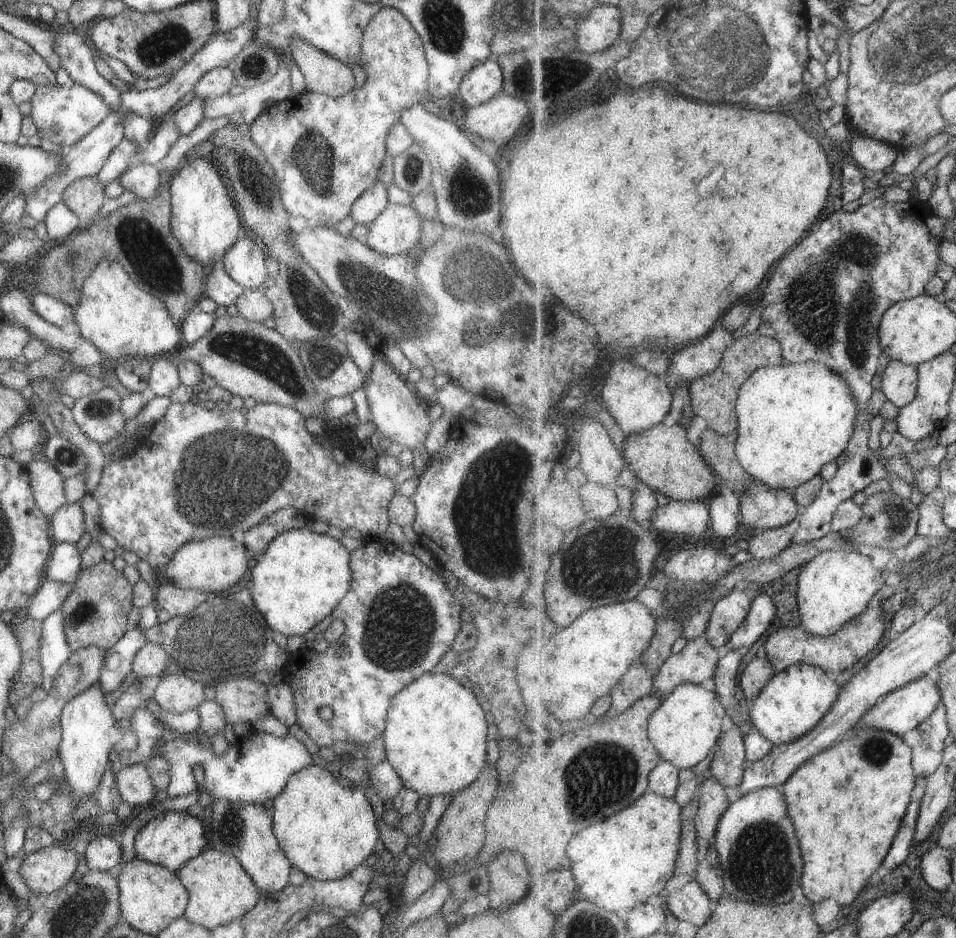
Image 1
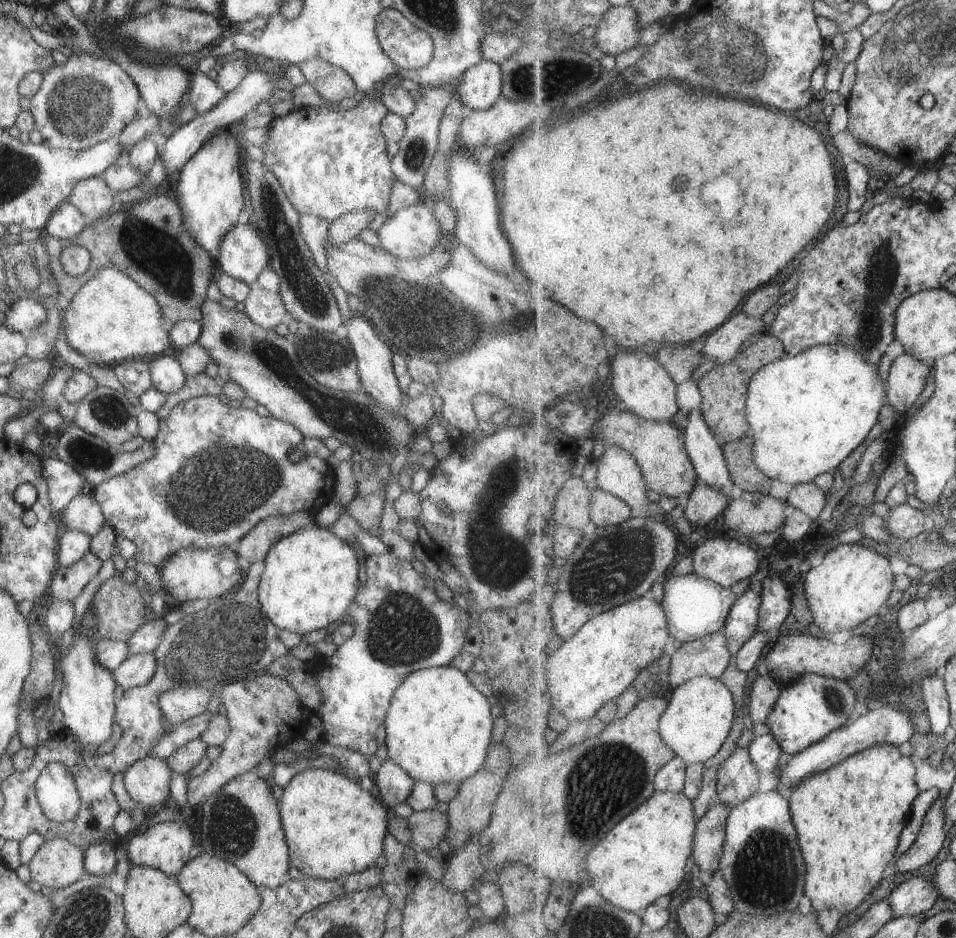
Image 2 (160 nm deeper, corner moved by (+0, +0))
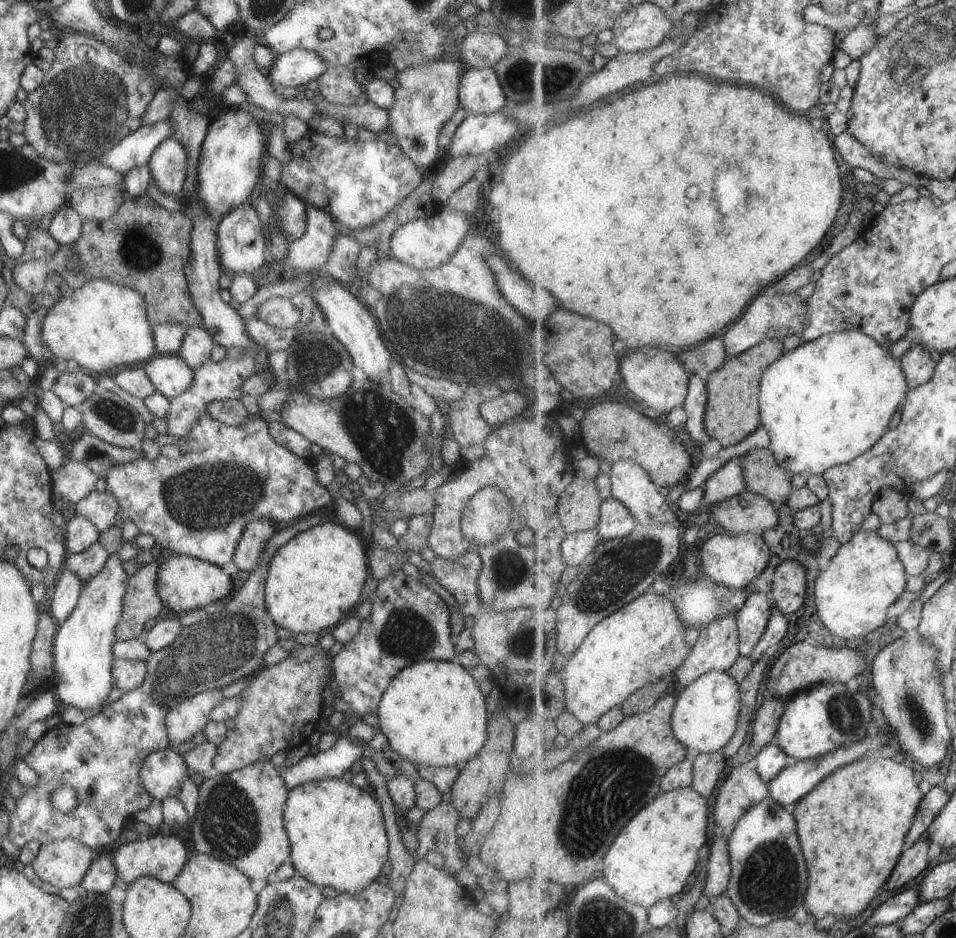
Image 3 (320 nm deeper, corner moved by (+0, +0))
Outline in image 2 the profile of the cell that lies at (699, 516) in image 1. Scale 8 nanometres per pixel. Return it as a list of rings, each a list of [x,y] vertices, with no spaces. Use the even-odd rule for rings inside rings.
[[[698,483],[685,504],[684,516],[693,525],[707,524],[723,514],[731,499],[719,489]]]

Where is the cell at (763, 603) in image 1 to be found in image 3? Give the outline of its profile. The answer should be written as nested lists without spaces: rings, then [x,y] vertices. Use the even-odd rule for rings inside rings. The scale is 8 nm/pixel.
[[[797,560],[783,561],[772,576],[771,600],[787,616],[803,608],[807,600],[807,568]]]

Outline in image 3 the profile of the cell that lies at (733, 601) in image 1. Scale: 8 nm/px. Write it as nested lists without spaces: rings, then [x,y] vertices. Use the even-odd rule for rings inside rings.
[[[751,592],[743,608],[738,610],[738,629],[743,656],[751,658],[756,644],[767,630],[772,608],[770,593]]]

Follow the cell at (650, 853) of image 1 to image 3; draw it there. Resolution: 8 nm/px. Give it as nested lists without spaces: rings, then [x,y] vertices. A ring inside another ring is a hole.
[[[692,786],[661,792],[630,822],[605,857],[605,878],[619,896],[645,908],[681,894],[697,870],[701,848],[707,844],[707,797]]]

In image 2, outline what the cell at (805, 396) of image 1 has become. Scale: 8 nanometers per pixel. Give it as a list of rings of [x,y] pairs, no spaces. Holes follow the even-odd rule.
[[[843,343],[818,344],[817,346],[809,347],[795,356],[783,357],[777,362],[766,365],[759,372],[755,373],[754,378],[751,379],[747,393],[747,416],[752,426],[752,436],[755,439],[754,459],[757,466],[768,477],[785,482],[785,484],[791,484],[793,487],[803,483],[812,483],[821,474],[832,473],[832,471],[837,470],[843,464],[843,460],[847,460],[853,454],[853,450],[857,450],[867,440],[867,436],[871,434],[871,430],[880,422],[883,407],[888,402],[888,392],[889,386],[886,387],[886,382],[880,375],[878,364],[876,365],[867,360],[867,357],[856,348]]]

